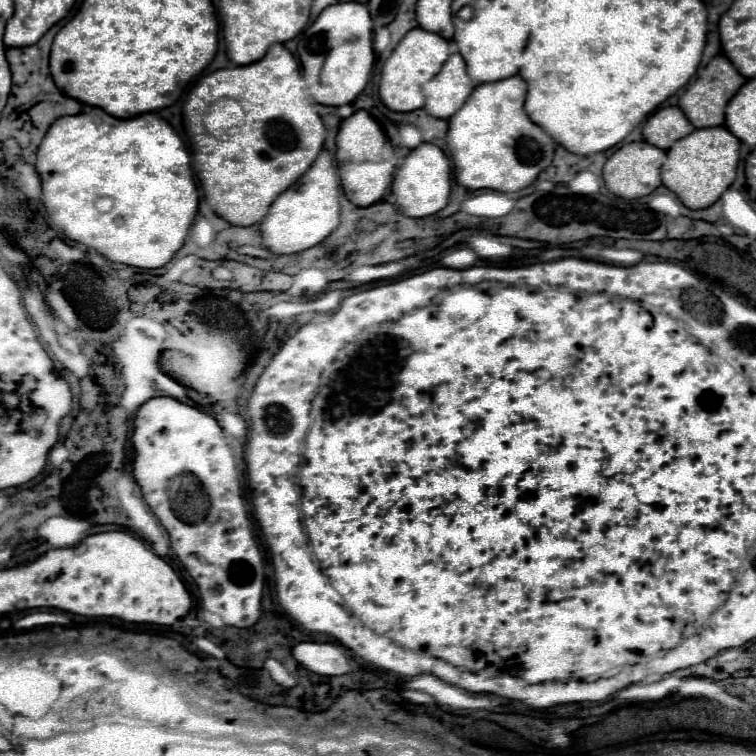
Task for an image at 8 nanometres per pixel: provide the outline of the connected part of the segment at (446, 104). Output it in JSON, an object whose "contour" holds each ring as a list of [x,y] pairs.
{"contour":[[[459,53],[449,55],[443,69],[423,87],[425,111],[437,119],[449,119],[477,87],[465,71],[465,61]]]}

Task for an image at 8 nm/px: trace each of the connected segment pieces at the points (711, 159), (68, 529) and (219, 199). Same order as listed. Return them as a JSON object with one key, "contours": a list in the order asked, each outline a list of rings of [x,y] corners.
{"contours":[[[[725,127],[695,129],[691,135],[675,141],[675,145],[667,151],[667,161],[661,169],[663,185],[673,191],[685,207],[707,209],[735,181],[740,162],[739,148],[739,139]]],[[[51,517],[39,527],[37,537],[45,539],[51,547],[71,547],[71,545],[77,545],[87,535],[83,533],[83,519]]],[[[281,43],[271,45],[267,55],[251,65],[219,69],[199,79],[197,87],[189,93],[185,109],[193,117],[193,123],[201,123],[199,117],[203,115],[203,107],[223,97],[235,99],[239,101],[239,105],[243,105],[245,111],[243,129],[231,129],[227,141],[213,139],[211,145],[189,145],[189,153],[193,157],[191,165],[203,165],[203,185],[207,185],[207,197],[203,197],[205,203],[231,225],[249,227],[259,223],[267,215],[267,209],[275,201],[275,197],[283,193],[289,185],[293,185],[311,167],[311,163],[323,149],[327,131],[321,117],[313,109],[297,59]]]]}

